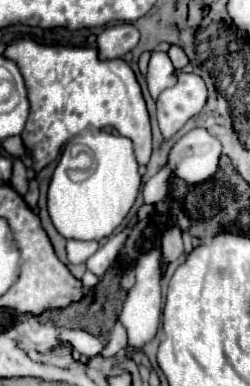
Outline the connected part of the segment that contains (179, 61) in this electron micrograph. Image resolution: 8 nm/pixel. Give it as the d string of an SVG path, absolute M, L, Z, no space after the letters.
M171 46L167 54L169 54L169 58L171 58L171 62L173 62L173 66L175 66L175 68L183 68L183 66L187 66L187 64L189 64L189 60L187 60L185 52L183 52L179 46Z

